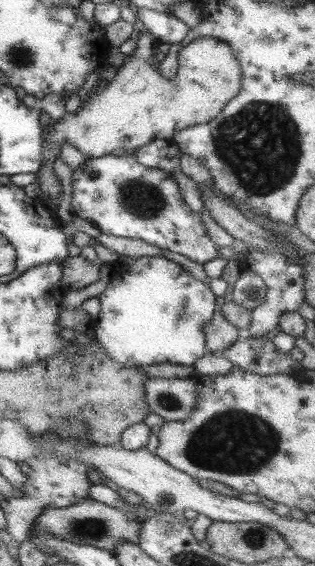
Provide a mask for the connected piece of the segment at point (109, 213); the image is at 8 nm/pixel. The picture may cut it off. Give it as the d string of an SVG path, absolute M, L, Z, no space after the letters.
M106 154L86 159L72 172L71 213L91 221L101 234L139 239L167 248L197 264L218 260L215 245L197 214L183 202L181 191L169 173L141 166L132 155Z

